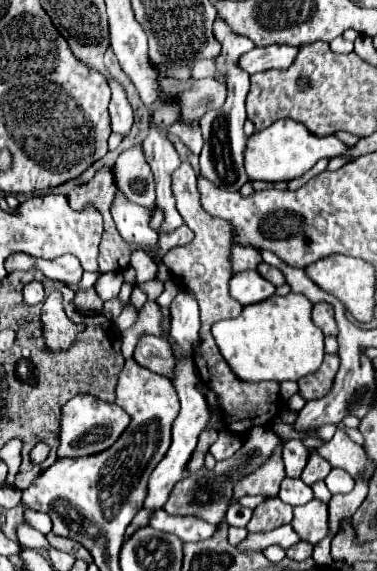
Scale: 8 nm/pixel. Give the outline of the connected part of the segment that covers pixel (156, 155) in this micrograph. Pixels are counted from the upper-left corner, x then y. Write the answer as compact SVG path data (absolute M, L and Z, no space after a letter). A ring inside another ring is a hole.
M151 123L151 131L147 139L143 141L145 159L151 165L155 173L157 185L171 185L171 173L181 165L179 155L175 153L175 147L169 143L167 133L159 133L155 123Z

